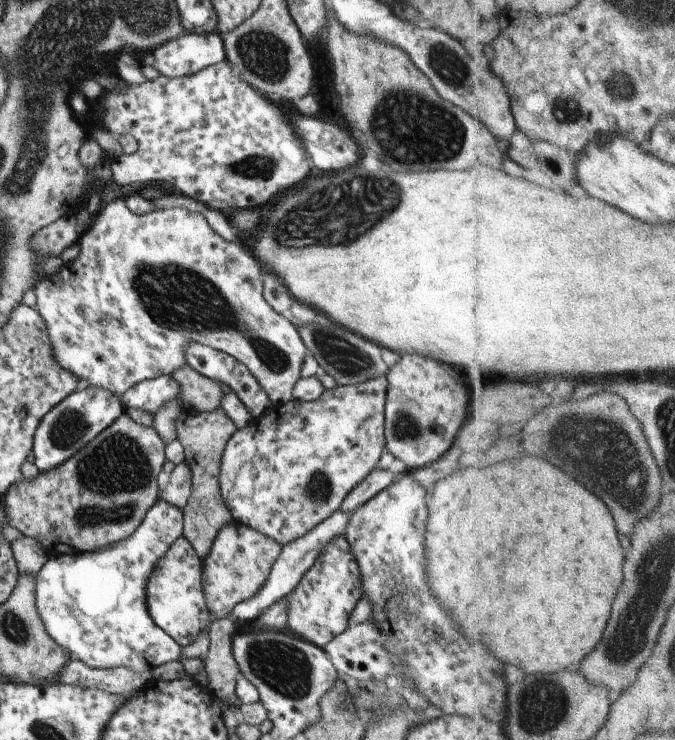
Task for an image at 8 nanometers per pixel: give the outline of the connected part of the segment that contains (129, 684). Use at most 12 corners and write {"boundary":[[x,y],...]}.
{"boundary":[[66,660],[56,676],[71,685],[107,694],[142,691],[153,670],[98,669]]}

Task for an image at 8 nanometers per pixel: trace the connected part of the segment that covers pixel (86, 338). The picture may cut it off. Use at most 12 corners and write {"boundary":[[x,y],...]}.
{"boundary":[[103,187],[34,286],[61,368],[121,398],[197,343],[272,404],[307,356],[249,244]]}

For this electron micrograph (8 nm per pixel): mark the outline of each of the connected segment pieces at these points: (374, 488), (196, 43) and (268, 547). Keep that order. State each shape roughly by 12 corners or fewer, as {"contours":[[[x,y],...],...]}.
{"contours":[[[375,468],[347,493],[339,509],[351,514],[393,483],[395,473]],[[218,32],[183,33],[155,47],[169,78],[222,61]],[[235,522],[204,558],[203,594],[213,617],[265,584],[280,548]]]}

